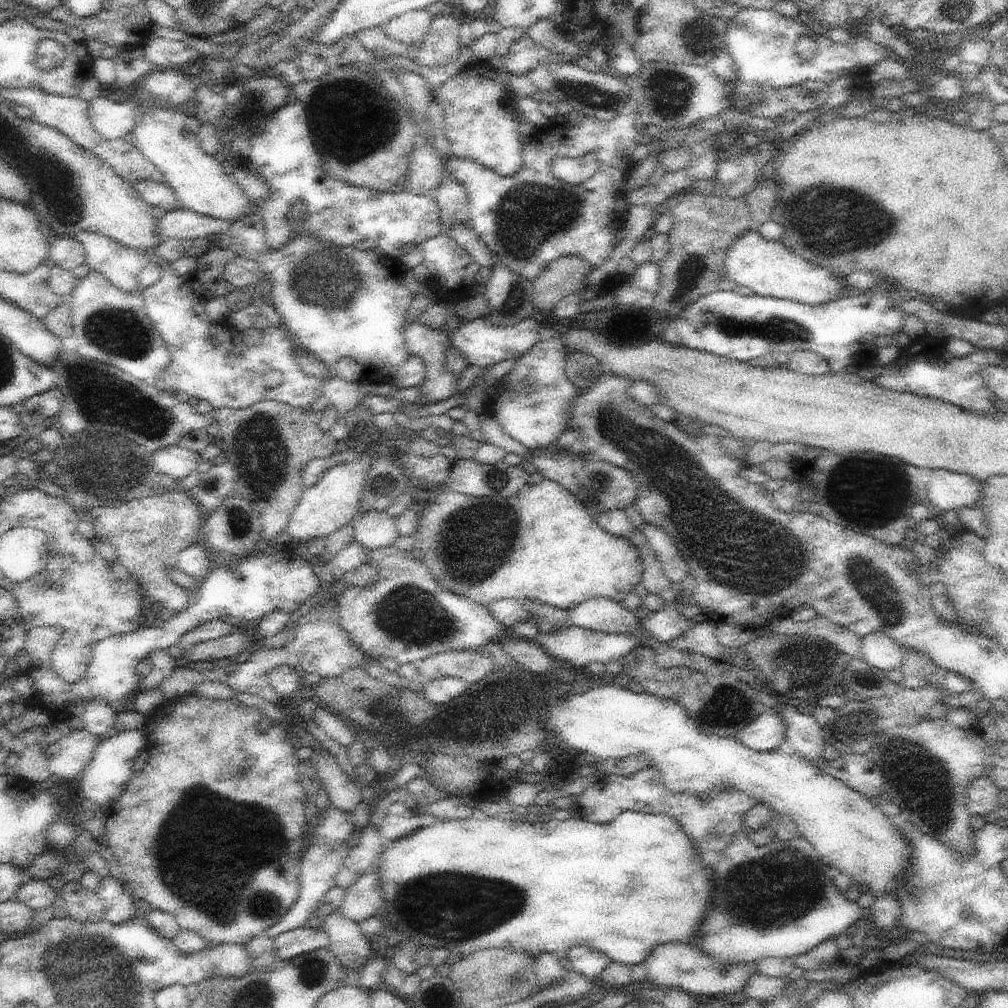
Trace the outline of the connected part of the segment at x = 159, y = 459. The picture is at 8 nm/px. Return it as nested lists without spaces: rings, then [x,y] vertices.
[[[178,445],[168,446],[152,454],[152,466],[156,472],[182,480],[198,468],[202,455]]]

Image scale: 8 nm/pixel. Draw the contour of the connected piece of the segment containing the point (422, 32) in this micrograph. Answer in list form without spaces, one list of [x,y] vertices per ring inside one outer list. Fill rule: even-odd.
[[[427,9],[412,10],[393,18],[383,29],[389,39],[418,44],[431,29],[432,18]]]

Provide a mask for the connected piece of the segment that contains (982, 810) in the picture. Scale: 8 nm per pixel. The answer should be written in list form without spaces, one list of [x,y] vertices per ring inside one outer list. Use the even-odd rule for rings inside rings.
[[[988,777],[972,780],[967,792],[968,810],[972,815],[986,816],[999,807],[999,786]]]

